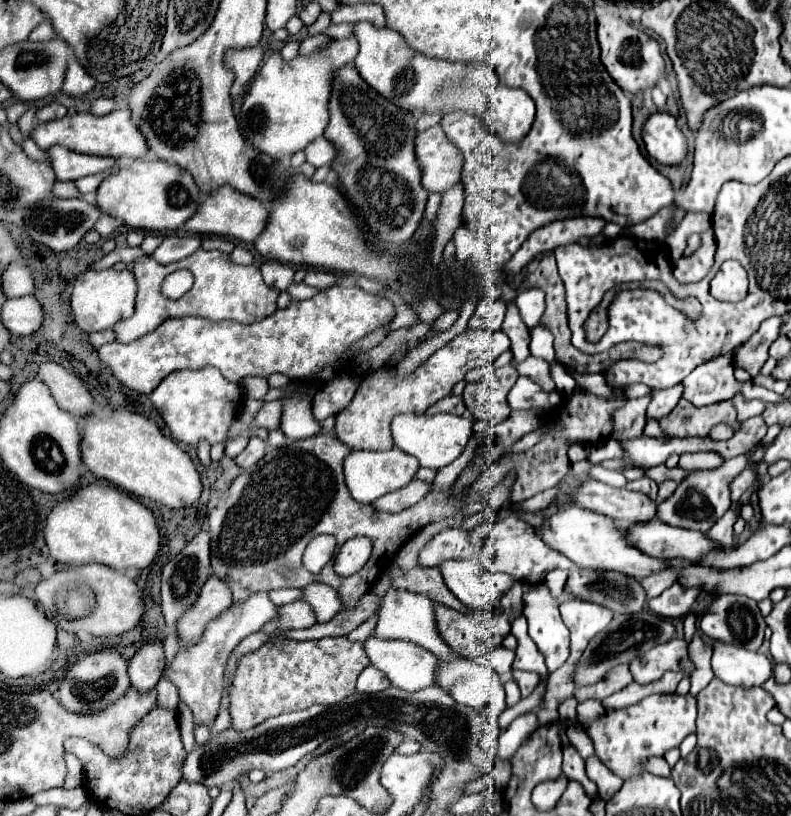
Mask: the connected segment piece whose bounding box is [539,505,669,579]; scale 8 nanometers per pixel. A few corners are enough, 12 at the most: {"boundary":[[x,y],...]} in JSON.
{"boundary":[[551,515],[541,539],[575,565],[647,577],[667,559],[641,553],[611,517]]}

